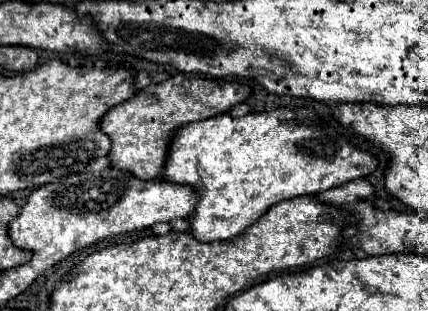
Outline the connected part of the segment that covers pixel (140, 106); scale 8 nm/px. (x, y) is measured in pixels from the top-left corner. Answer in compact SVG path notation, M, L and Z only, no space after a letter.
M178 73L146 89L146 93L140 89L130 101L116 105L106 113L106 117L102 117L102 129L112 139L112 151L108 155L112 167L132 171L140 179L156 179L162 175L174 129L228 113L234 105L246 101L252 95L252 87L246 83L206 79L186 73Z

